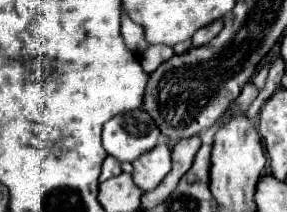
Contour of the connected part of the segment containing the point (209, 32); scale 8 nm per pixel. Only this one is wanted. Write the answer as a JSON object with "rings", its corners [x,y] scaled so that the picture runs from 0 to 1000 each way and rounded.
{"rings":[[[749,94],[749,104],[721,113],[714,132],[700,132],[700,142],[672,170],[672,217],[707,217],[707,208],[721,208],[728,189],[742,189],[742,179],[770,151],[770,132],[777,132],[777,94]]]}

